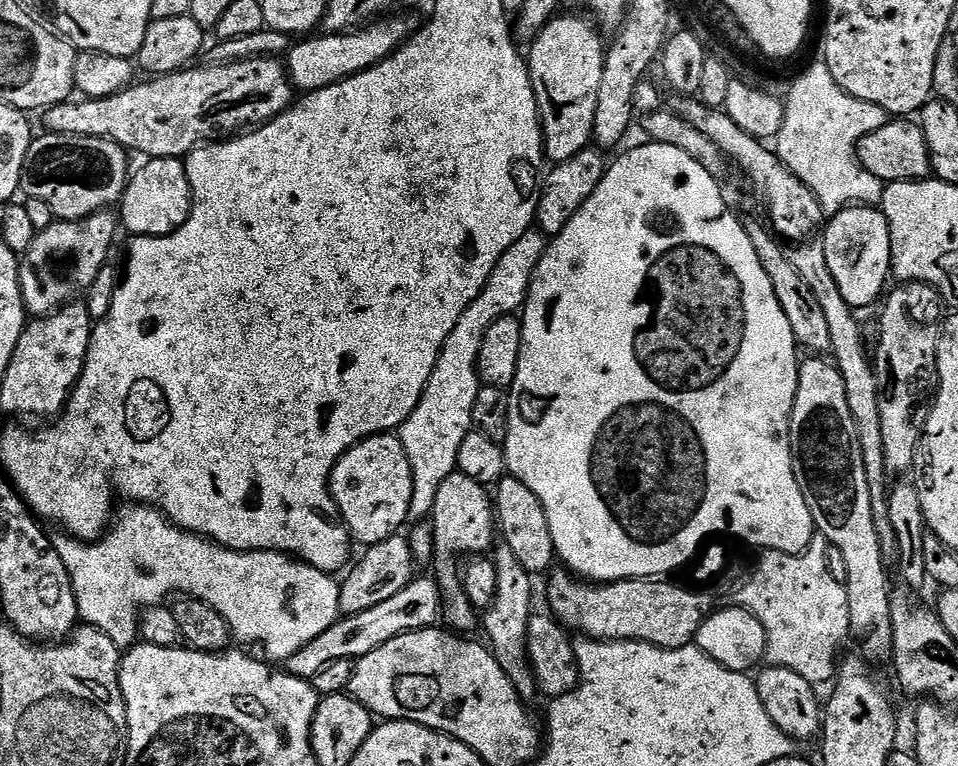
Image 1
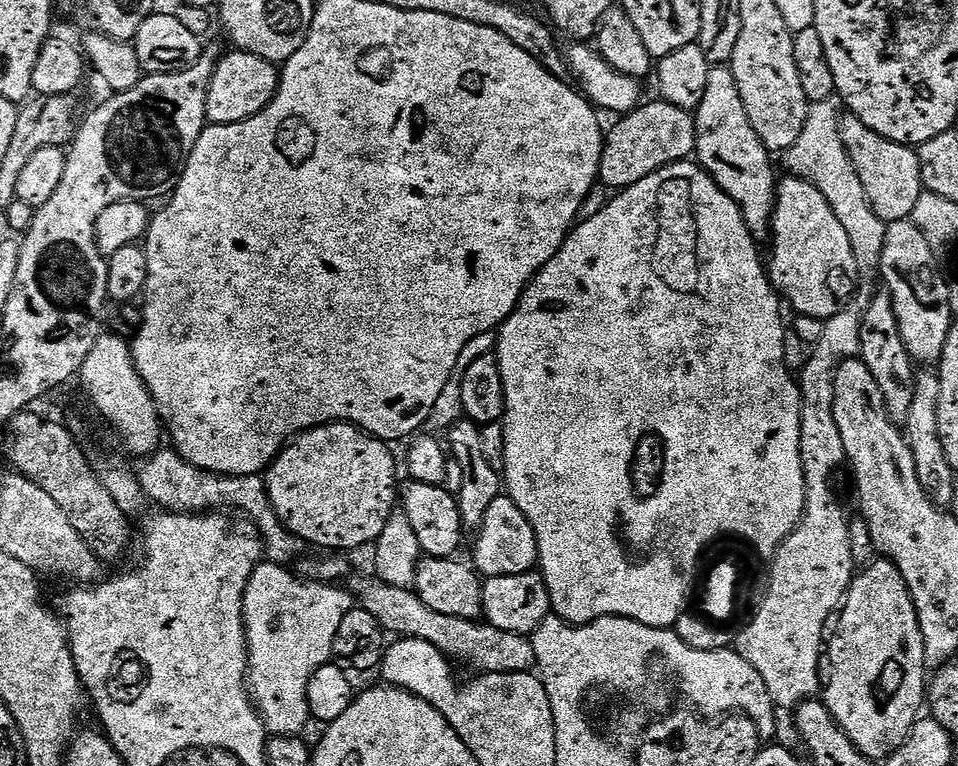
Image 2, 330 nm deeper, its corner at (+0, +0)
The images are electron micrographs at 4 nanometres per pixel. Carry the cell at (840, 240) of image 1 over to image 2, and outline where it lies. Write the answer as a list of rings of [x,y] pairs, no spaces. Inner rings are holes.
[[[795,178],[781,179],[776,190],[776,209],[772,215],[772,235],[770,237],[770,245],[772,244],[772,264],[770,260],[770,279],[772,287],[777,293],[782,294],[785,301],[792,303],[793,313],[801,316],[810,316],[826,321],[834,314],[838,314],[854,299],[858,285],[861,283],[860,267],[854,258],[854,250],[850,246],[850,238],[846,238],[846,230],[842,226],[842,222],[838,222],[838,217],[835,216],[834,210],[830,210],[830,202],[826,202],[826,198],[822,198],[822,194],[814,187],[806,186],[804,181]]]

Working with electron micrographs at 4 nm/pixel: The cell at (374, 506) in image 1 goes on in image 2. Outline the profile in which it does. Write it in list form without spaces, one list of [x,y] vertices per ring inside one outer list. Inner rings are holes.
[[[337,422],[301,432],[295,440],[284,445],[264,476],[268,497],[278,518],[308,546],[360,548],[363,544],[375,545],[398,504],[396,460],[388,448],[391,447],[385,441],[369,436],[354,424]]]

